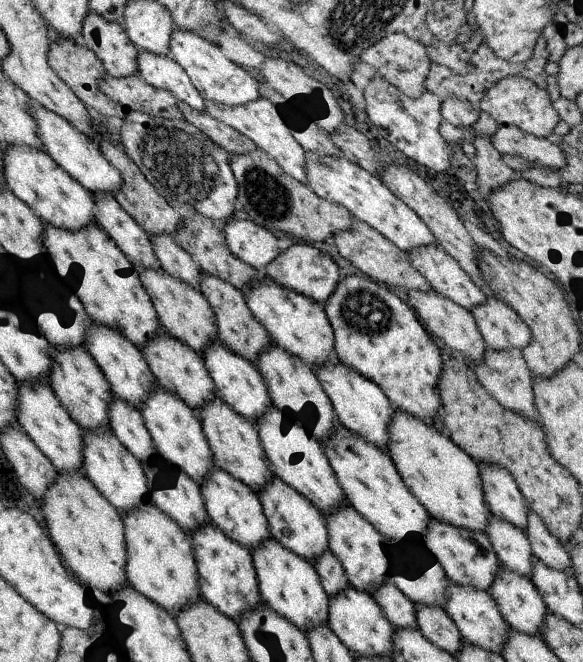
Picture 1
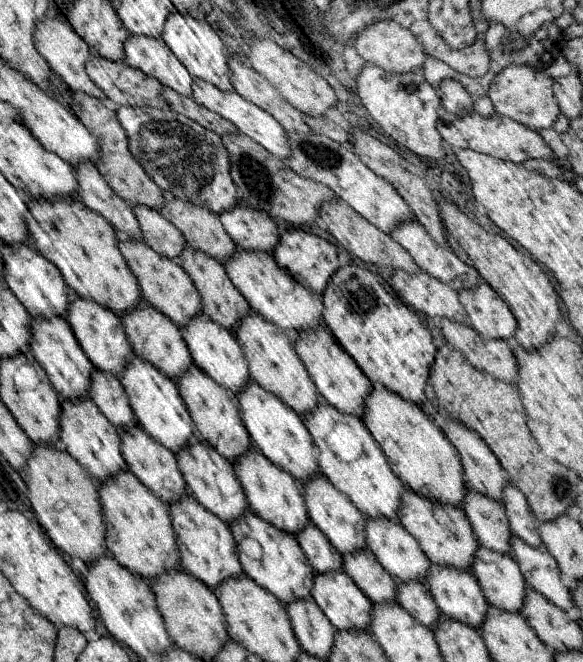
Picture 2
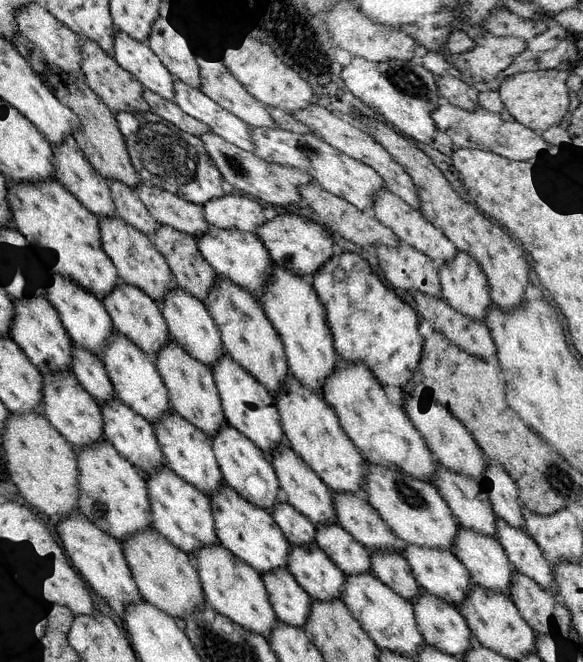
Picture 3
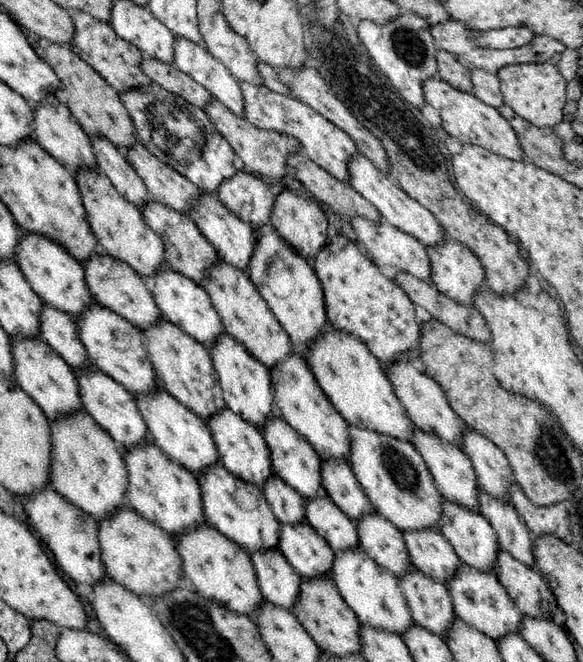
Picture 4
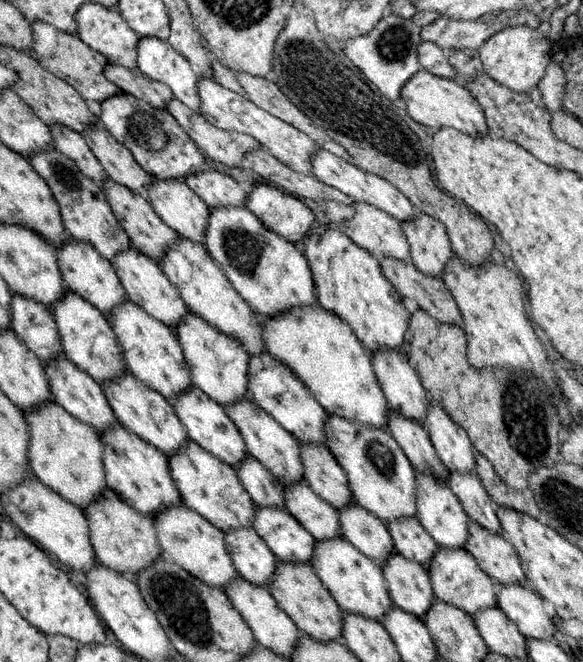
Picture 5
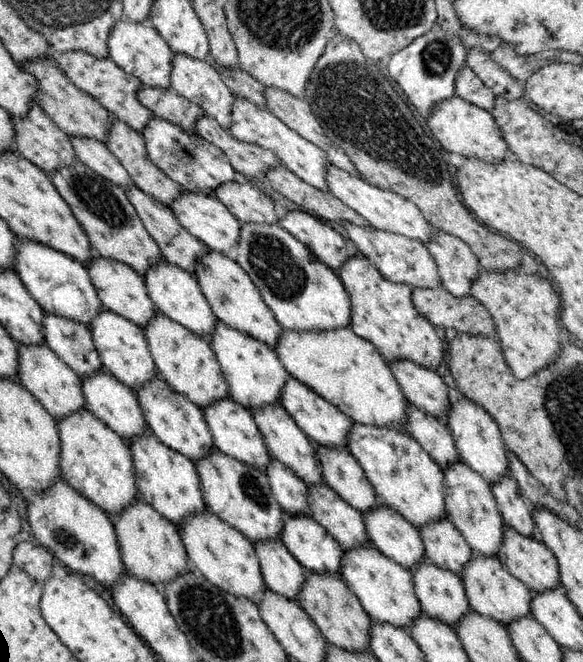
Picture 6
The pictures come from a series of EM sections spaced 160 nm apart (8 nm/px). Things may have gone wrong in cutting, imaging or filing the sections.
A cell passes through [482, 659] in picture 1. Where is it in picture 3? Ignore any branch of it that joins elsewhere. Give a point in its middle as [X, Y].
[441, 626]

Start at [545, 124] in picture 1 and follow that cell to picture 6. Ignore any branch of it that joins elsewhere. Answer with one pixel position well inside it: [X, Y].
[566, 91]

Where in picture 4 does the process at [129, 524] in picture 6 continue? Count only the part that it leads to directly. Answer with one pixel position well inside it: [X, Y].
[140, 556]

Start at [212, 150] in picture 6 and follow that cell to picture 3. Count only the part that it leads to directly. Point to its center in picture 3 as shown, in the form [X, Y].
[165, 156]

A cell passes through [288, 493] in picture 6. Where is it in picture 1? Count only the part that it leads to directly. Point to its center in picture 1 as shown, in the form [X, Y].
[329, 569]

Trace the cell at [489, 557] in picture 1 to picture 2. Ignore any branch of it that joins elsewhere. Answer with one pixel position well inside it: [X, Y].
[442, 531]

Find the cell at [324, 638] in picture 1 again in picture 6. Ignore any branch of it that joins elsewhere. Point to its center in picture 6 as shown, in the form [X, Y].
[283, 576]

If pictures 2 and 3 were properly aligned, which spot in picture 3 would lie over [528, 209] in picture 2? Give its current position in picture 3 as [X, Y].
[521, 200]

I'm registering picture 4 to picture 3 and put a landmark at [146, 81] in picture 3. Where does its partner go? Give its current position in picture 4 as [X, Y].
[156, 61]

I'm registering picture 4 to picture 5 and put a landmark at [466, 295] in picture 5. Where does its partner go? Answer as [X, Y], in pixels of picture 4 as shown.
[481, 294]

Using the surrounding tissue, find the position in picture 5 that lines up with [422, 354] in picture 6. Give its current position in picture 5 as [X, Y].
[379, 316]

